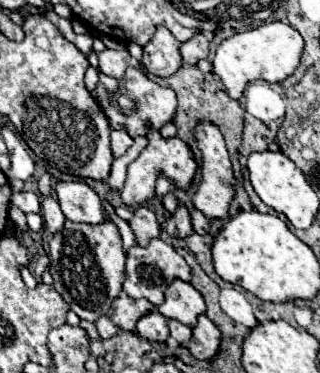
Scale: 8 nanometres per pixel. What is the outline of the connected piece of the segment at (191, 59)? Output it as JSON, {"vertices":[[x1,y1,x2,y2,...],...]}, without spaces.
{"vertices":[[196,33,192,39,184,41,180,45,180,53,182,53,182,59,184,63,196,63,200,59,204,59,208,55,208,39,204,33]]}

